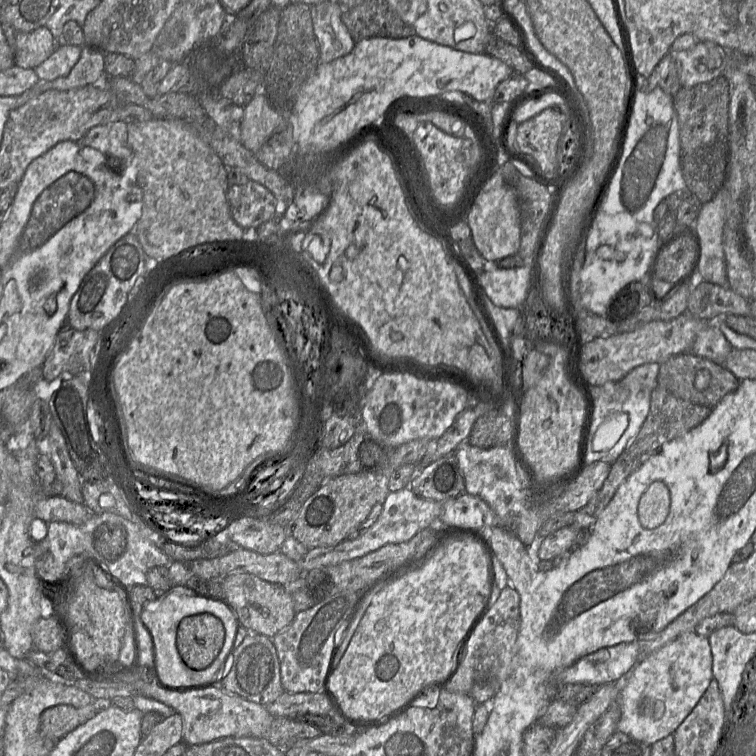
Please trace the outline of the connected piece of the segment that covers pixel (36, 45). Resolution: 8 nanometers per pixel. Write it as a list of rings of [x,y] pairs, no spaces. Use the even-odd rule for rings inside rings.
[[[42,26],[31,32],[17,32],[15,38],[15,65],[35,69],[58,47],[51,31]]]

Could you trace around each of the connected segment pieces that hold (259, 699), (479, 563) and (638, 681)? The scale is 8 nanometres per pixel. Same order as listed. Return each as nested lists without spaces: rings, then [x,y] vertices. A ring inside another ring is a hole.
[[[249,633],[238,648],[233,648],[224,664],[224,678],[218,685],[228,693],[266,706],[274,702],[285,690],[281,683],[280,663],[272,638]]]
[[[454,533],[441,534],[430,555],[419,565],[397,576],[389,577],[377,584],[362,599],[358,609],[349,620],[349,628],[344,642],[349,645],[337,666],[331,670],[328,676],[328,688],[337,698],[342,710],[354,718],[377,718],[397,712],[407,706],[416,697],[422,695],[429,689],[441,685],[453,669],[455,656],[461,640],[468,633],[470,627],[487,610],[493,583],[491,558],[484,544],[478,540],[464,538]]]
[[[696,631],[679,635],[641,658],[628,674],[627,683],[615,703],[621,711],[617,730],[650,745],[673,734],[695,707],[712,679],[712,654],[708,638]]]

